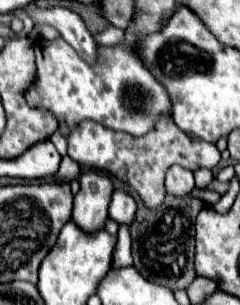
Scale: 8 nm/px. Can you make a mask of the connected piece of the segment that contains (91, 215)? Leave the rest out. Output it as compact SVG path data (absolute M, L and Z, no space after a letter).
M91 175L81 177L79 183L81 189L75 195L71 219L81 231L93 235L101 231L105 227L105 221L109 219L109 201L113 193L113 183L107 177L91 177Z

